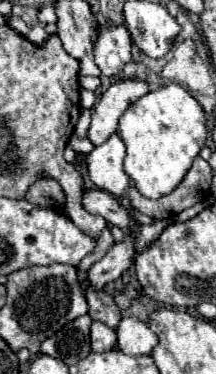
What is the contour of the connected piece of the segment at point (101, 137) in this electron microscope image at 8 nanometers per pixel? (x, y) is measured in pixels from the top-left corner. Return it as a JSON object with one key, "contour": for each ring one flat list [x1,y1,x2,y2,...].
{"contour":[[126,79,112,83,92,109,92,123,88,129,88,139,92,145,102,145,110,135,114,135,118,131,118,119,122,113,148,91,150,87,144,81]]}

